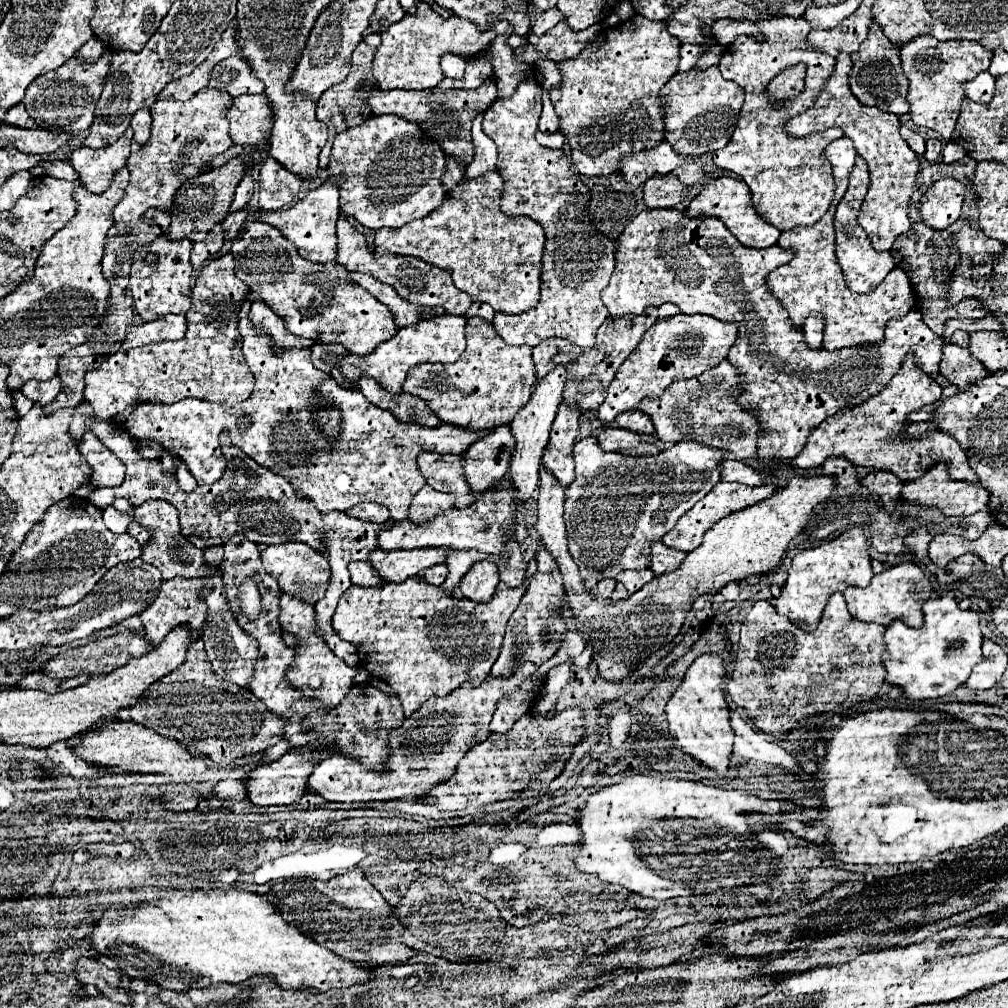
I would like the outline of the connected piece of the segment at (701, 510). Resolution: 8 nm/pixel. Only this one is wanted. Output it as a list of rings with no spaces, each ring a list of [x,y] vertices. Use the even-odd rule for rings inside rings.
[[[717,483],[713,487],[711,493],[707,493],[699,503],[695,503],[693,509],[689,509],[679,521],[677,525],[663,537],[663,543],[669,545],[669,547],[675,547],[675,549],[681,549],[685,553],[691,553],[693,549],[697,549],[701,545],[701,539],[703,535],[719,521],[723,519],[725,515],[729,513],[735,513],[735,511],[741,511],[741,509],[747,509],[763,499],[769,499],[771,495],[775,495],[777,491],[777,483],[767,483],[767,485],[761,485],[761,487],[747,487],[747,485],[739,485],[739,483]]]

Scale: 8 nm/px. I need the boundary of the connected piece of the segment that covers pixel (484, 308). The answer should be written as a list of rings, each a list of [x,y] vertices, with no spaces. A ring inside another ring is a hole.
[[[473,303],[473,305],[471,305],[471,309],[465,313],[465,317],[473,317],[473,315],[483,317],[485,321],[493,321],[495,311],[493,311],[489,305],[485,305],[485,303]]]

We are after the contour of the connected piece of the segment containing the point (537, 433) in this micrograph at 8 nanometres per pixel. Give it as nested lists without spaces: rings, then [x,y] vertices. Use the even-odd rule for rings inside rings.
[[[557,365],[543,381],[539,381],[535,385],[535,393],[531,395],[529,403],[515,415],[515,419],[511,421],[511,433],[515,439],[515,451],[511,455],[511,467],[507,473],[507,479],[513,481],[515,489],[517,489],[517,501],[527,501],[533,497],[537,483],[539,483],[539,467],[541,467],[541,455],[545,445],[549,443],[549,431],[551,425],[555,421],[559,403],[561,403],[561,393],[563,393],[563,385],[565,385],[565,369],[563,365]]]

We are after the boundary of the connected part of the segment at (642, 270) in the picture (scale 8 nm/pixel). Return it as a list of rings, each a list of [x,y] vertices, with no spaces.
[[[645,209],[619,235],[615,249],[617,265],[609,285],[601,291],[601,301],[611,315],[641,315],[645,307],[675,303],[685,315],[703,313],[715,319],[733,321],[739,327],[739,337],[729,349],[727,359],[733,367],[741,369],[743,375],[741,383],[745,385],[745,393],[739,397],[739,403],[743,403],[741,407],[759,415],[765,427],[759,435],[757,451],[759,465],[763,467],[769,467],[769,463],[781,463],[781,459],[793,459],[805,447],[807,437],[815,427],[819,427],[821,421],[847,407],[867,401],[871,395],[877,395],[883,385],[887,385],[899,371],[905,355],[913,353],[917,367],[931,375],[931,379],[935,379],[939,373],[941,349],[945,343],[943,337],[933,335],[933,331],[927,329],[919,311],[909,311],[899,319],[891,319],[885,327],[883,341],[879,343],[845,347],[833,353],[825,349],[809,349],[803,343],[801,327],[793,327],[788,312],[779,305],[779,299],[775,299],[765,287],[765,277],[779,265],[789,263],[795,253],[779,245],[767,249],[743,247],[719,219],[689,219],[677,209]]]

